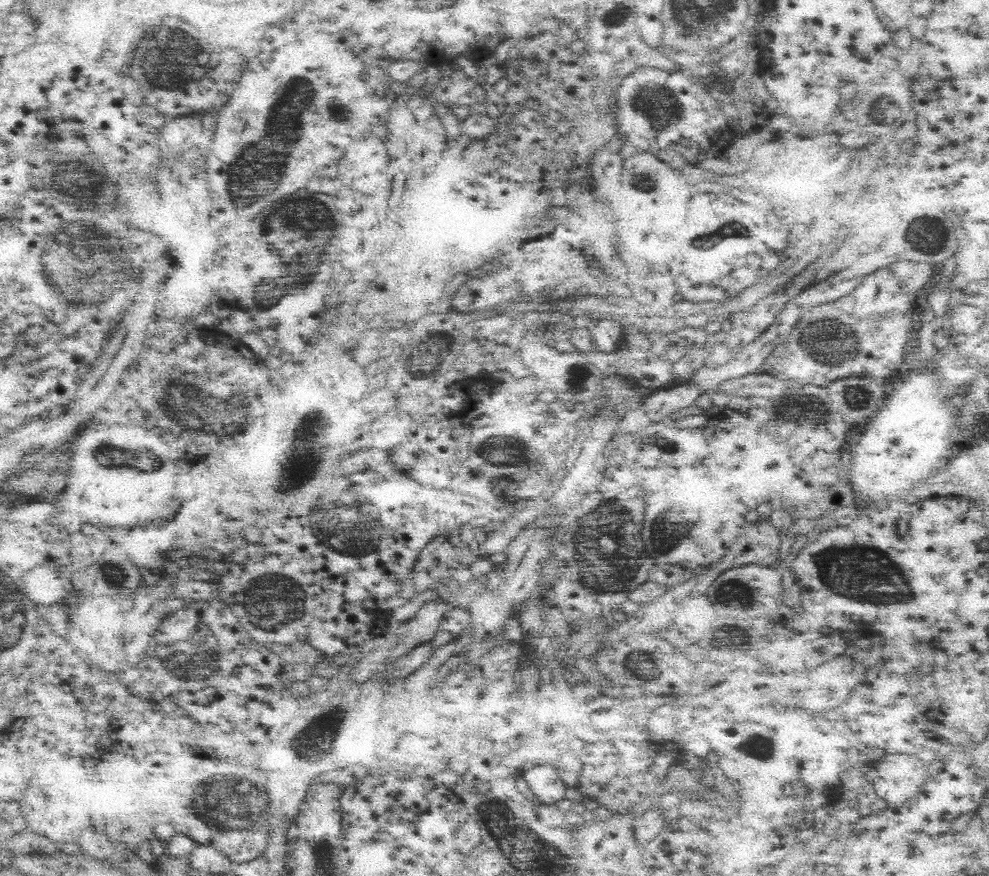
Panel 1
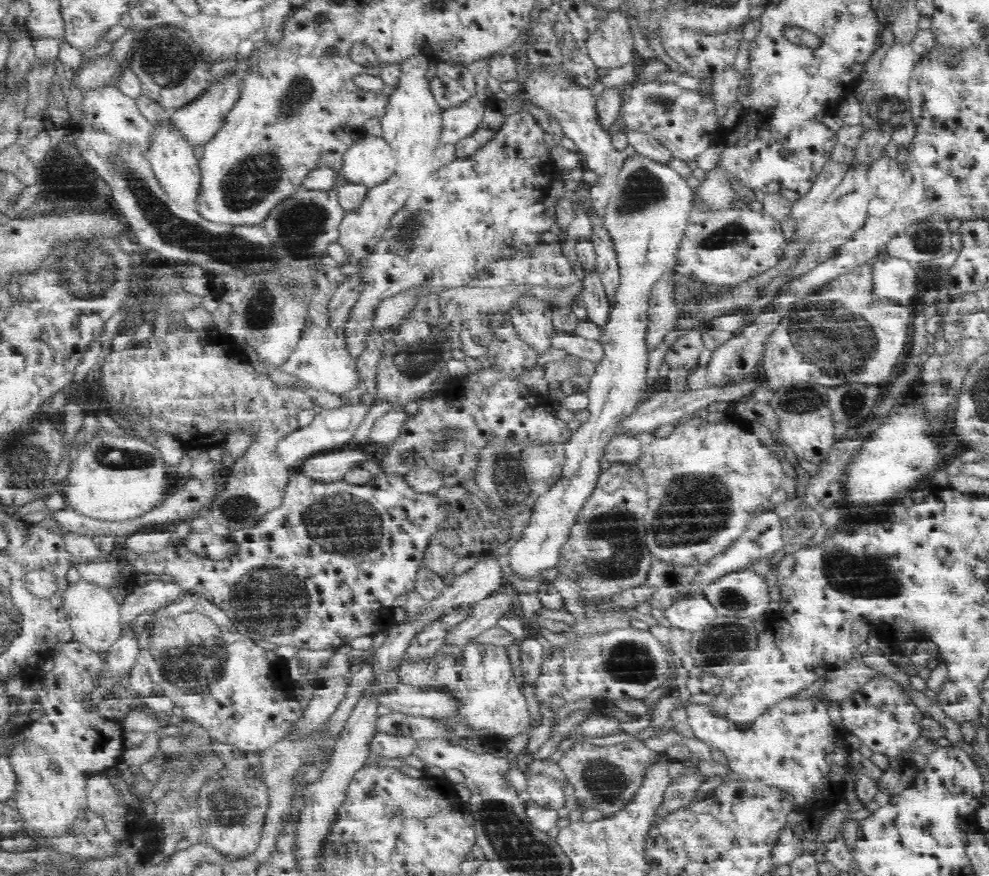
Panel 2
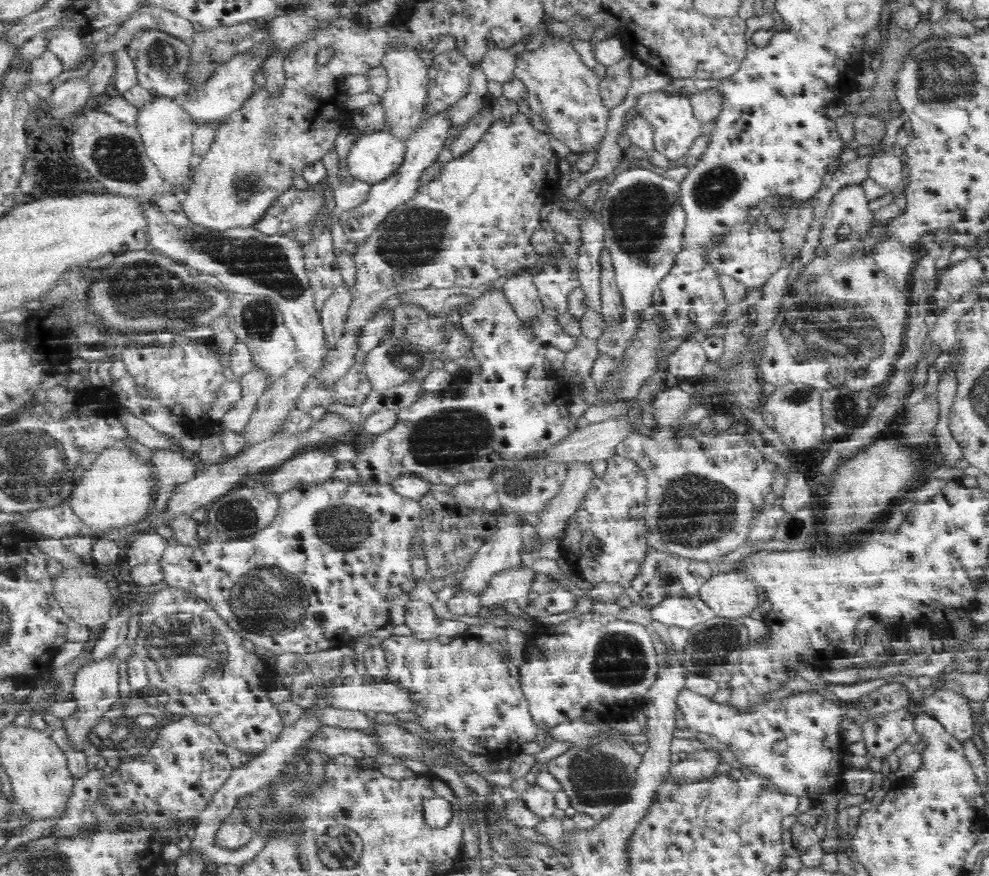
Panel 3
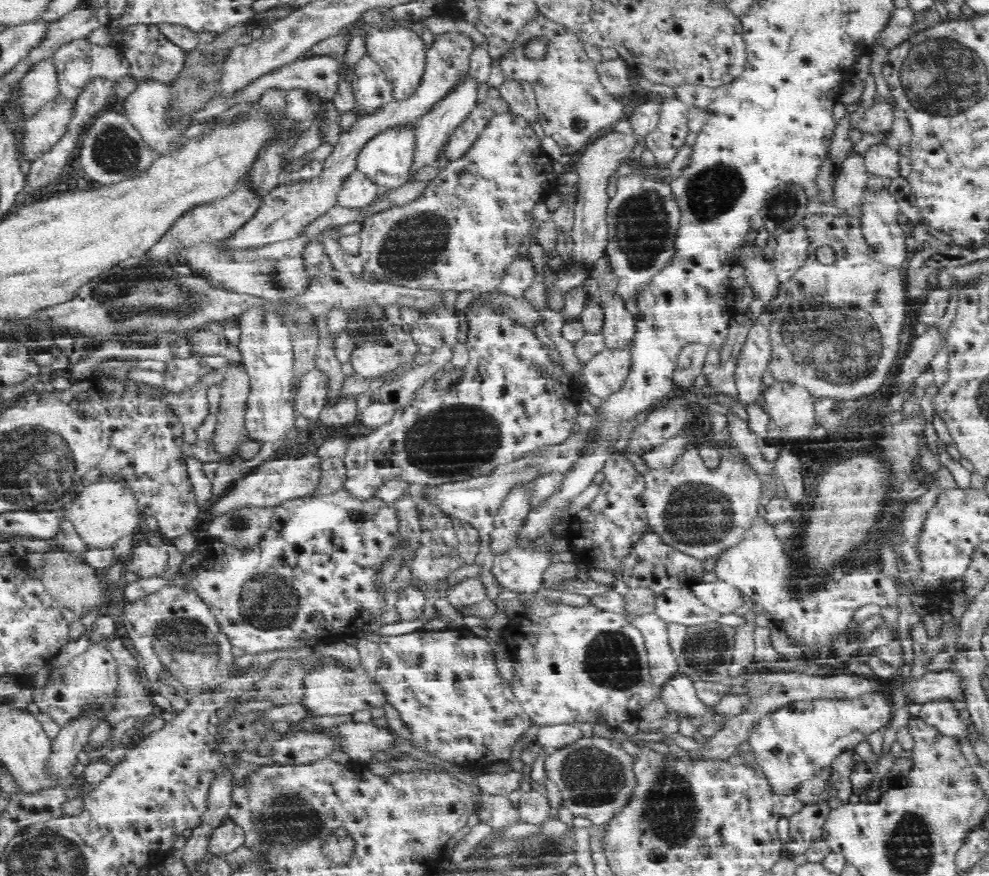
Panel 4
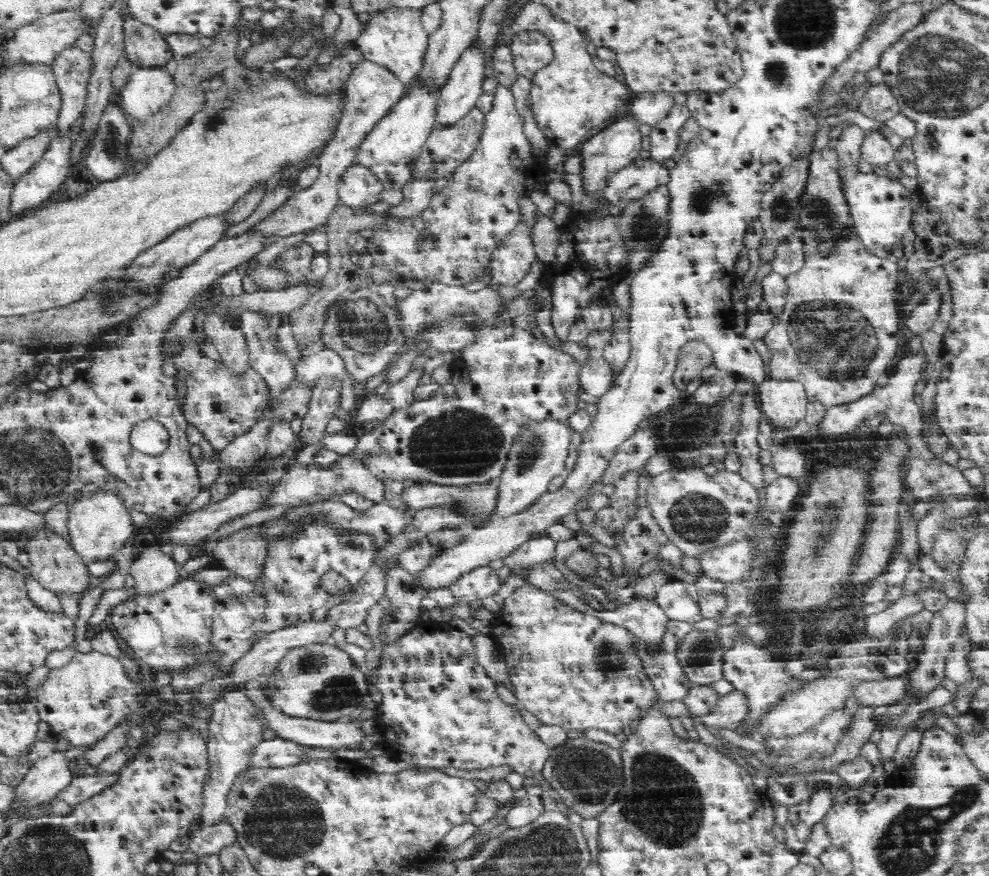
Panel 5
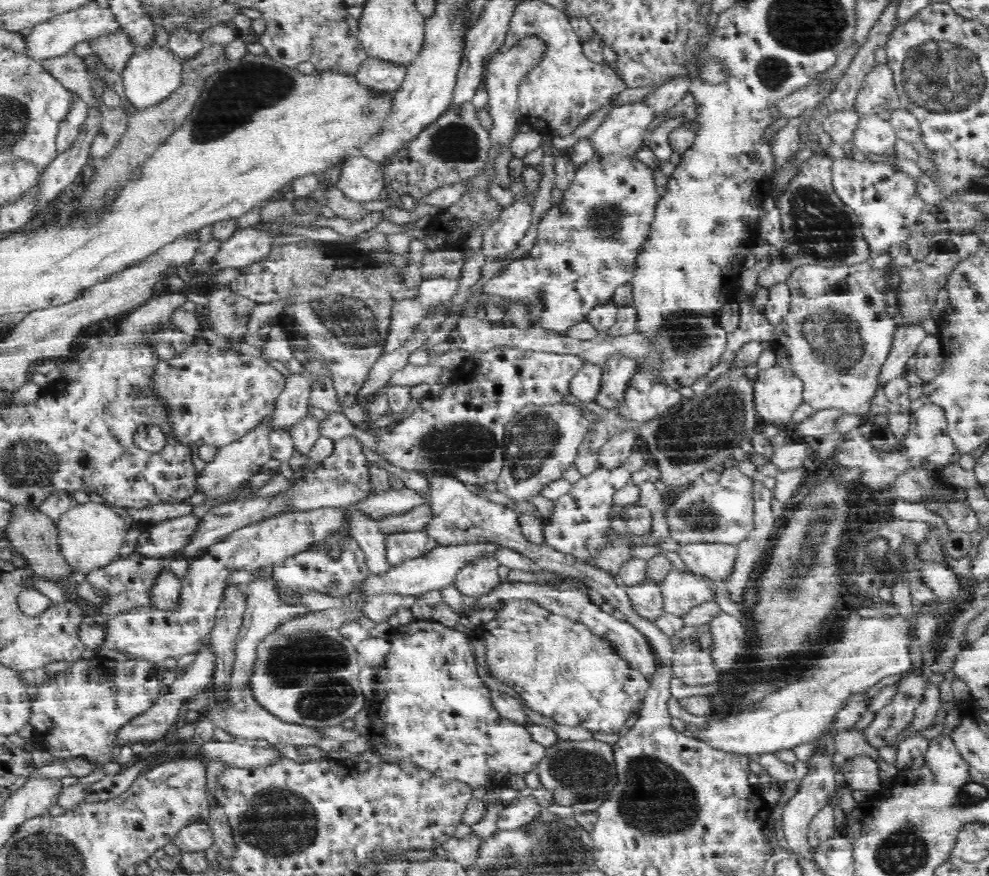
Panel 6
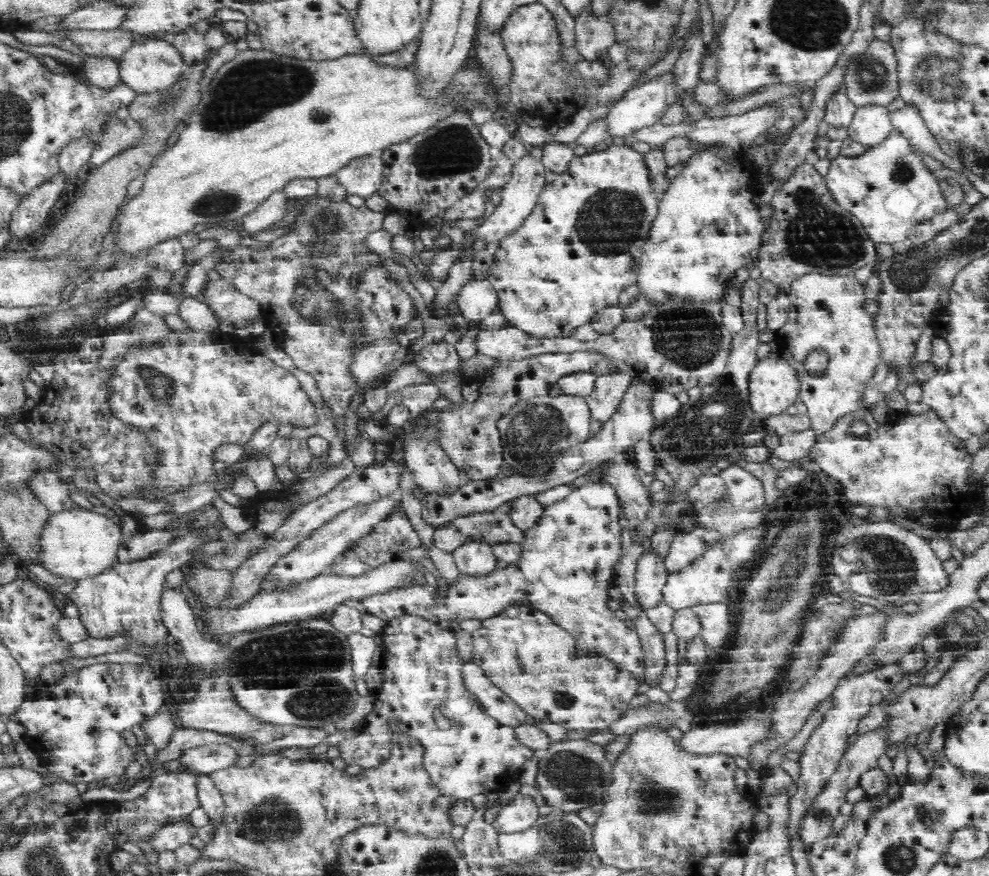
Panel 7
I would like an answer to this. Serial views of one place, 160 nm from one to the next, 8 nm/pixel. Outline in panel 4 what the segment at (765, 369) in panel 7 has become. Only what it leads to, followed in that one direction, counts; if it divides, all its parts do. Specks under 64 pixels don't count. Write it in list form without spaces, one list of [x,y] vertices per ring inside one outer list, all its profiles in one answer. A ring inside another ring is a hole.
[[[775,381],[762,391],[764,410],[781,429],[781,440],[808,439],[816,426],[815,399],[808,389]]]

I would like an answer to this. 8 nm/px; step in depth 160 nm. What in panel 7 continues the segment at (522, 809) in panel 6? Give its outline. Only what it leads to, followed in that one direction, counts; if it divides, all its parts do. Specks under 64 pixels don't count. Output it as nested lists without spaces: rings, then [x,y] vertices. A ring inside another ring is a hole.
[[[516,794],[497,813],[493,827],[504,834],[528,830],[538,818],[538,806],[531,796]]]

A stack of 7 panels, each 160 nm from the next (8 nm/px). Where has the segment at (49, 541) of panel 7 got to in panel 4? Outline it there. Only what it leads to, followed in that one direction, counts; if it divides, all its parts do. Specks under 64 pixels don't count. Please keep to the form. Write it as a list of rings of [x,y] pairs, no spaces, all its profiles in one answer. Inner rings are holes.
[[[101,473],[98,482],[82,486],[77,498],[64,508],[80,537],[90,547],[113,547],[124,537],[134,534],[140,520],[147,516],[140,511],[135,491],[116,473]]]

